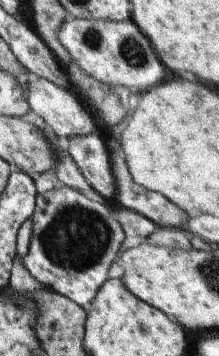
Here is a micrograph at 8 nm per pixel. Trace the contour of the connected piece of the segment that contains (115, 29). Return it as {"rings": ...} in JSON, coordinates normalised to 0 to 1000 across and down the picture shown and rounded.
{"rings":[[[311,45],[265,81],[265,121],[301,138],[320,171],[338,171],[402,216],[575,250],[658,261],[658,250],[740,233],[753,202],[689,124],[589,53],[475,59],[475,53],[365,53]]]}

